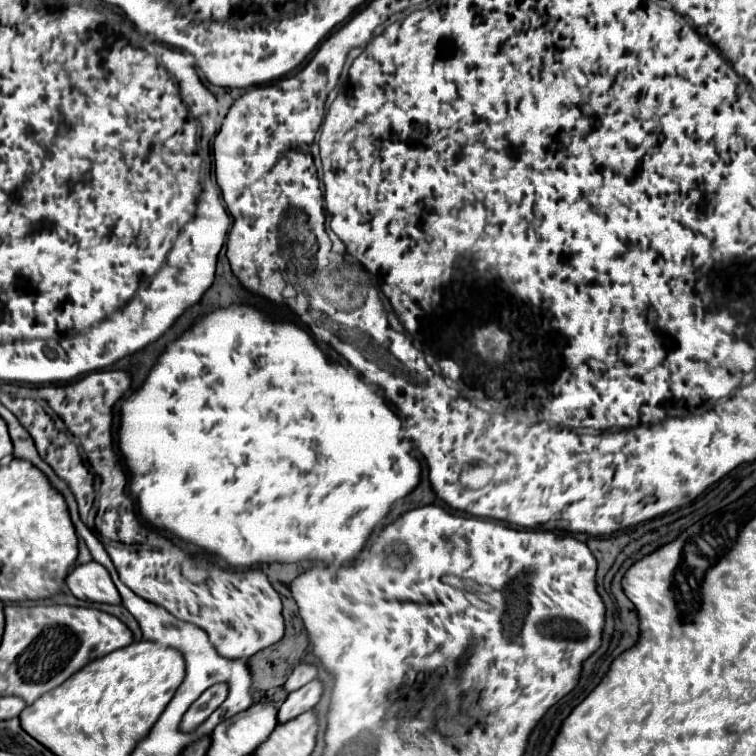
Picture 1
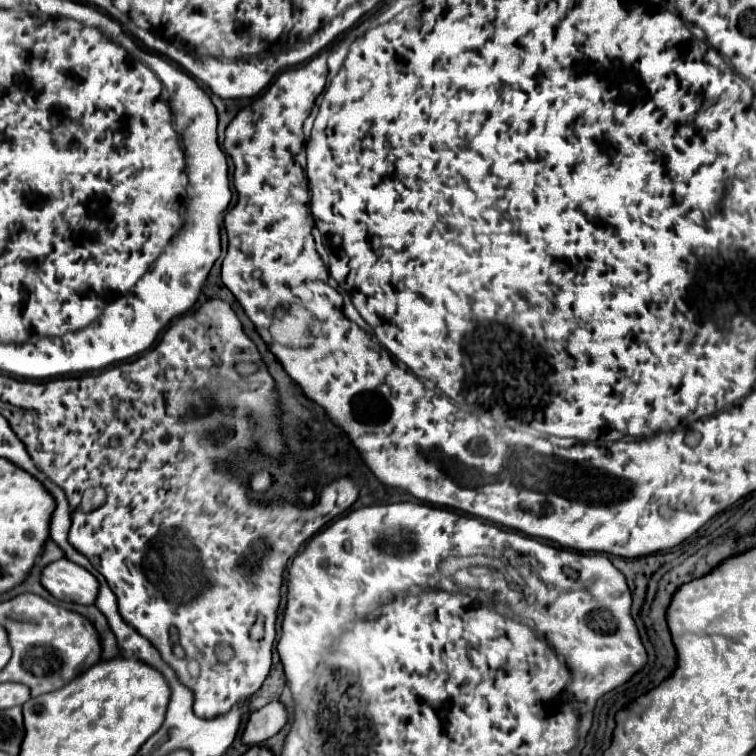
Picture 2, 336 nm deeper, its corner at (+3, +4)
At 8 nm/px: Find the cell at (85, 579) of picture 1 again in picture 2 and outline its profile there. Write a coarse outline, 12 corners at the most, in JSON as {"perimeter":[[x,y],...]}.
{"perimeter":[[64,559],[44,567],[42,585],[60,601],[94,605],[96,577]]}

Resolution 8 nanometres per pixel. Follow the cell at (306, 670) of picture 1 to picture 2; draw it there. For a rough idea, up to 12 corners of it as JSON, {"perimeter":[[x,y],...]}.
{"perimeter":[[280,699],[250,715],[246,745],[264,743],[288,721]]}

